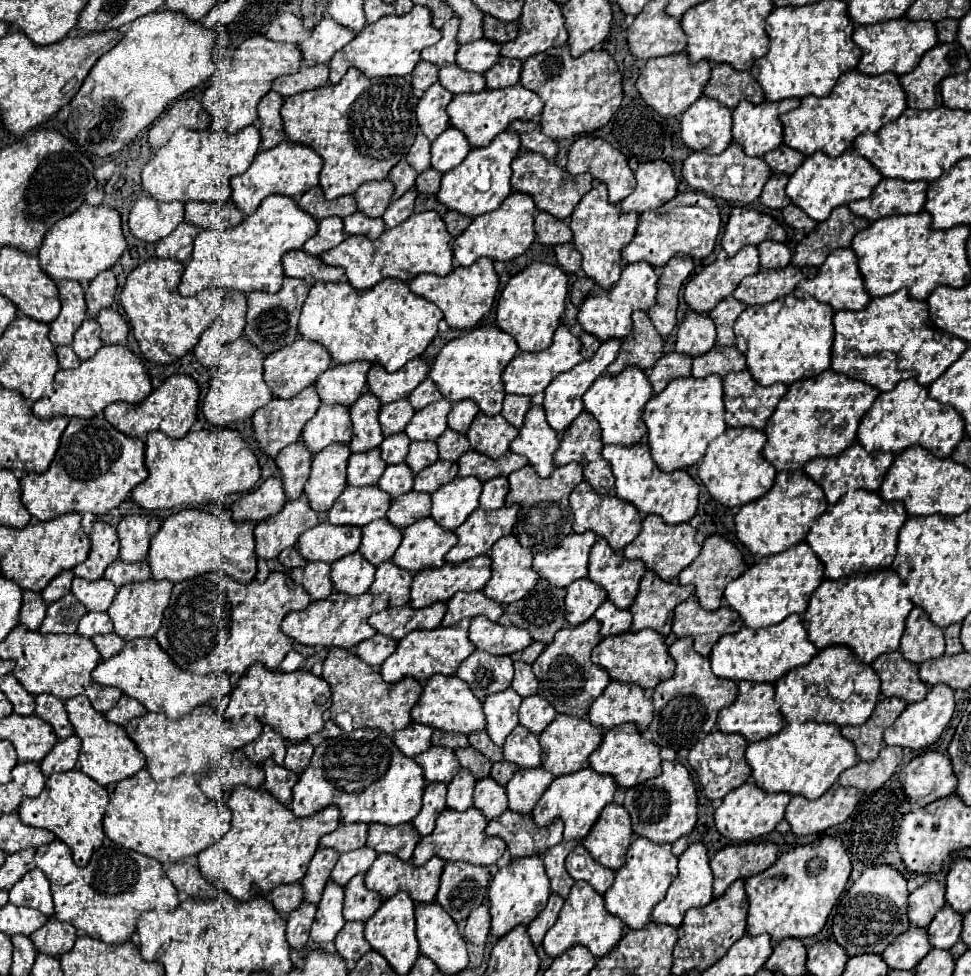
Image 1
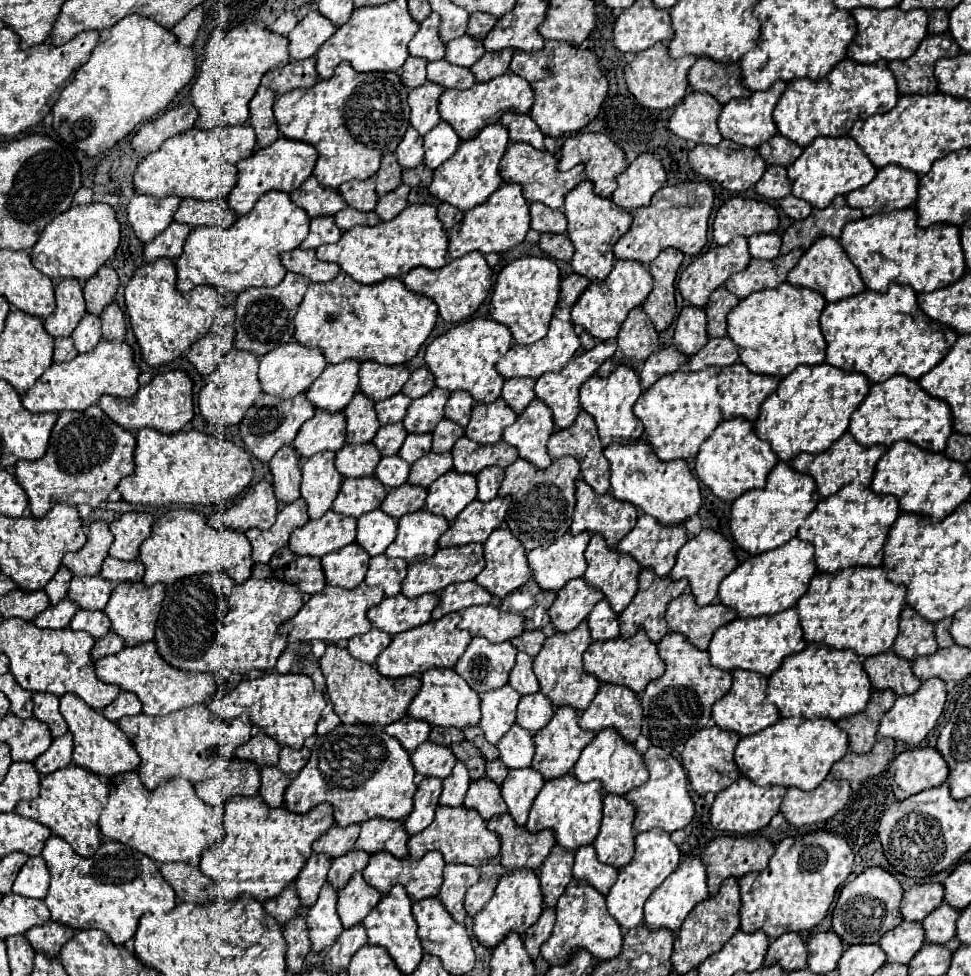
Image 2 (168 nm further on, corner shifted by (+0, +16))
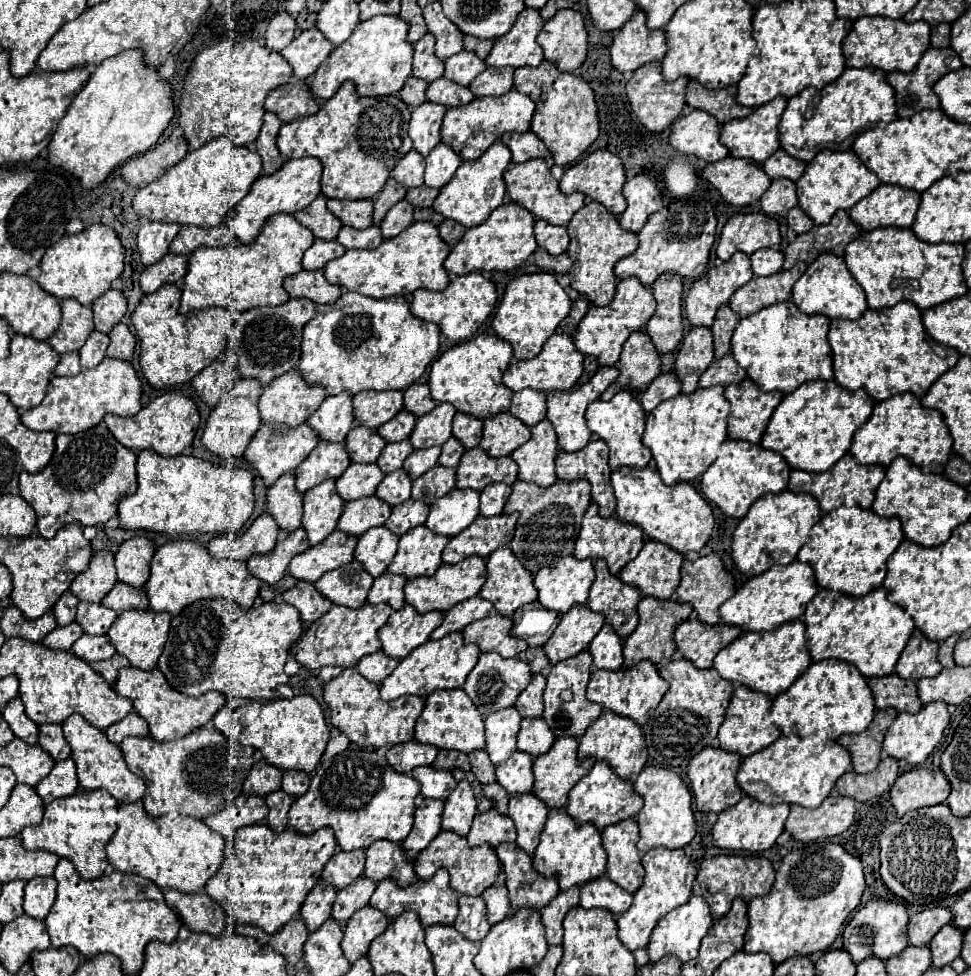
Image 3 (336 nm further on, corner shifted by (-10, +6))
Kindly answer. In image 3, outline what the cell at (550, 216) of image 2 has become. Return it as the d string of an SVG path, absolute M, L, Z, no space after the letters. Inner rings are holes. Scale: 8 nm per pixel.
M538 220L534 226L536 242L550 254L562 254L568 248L568 232L564 226L554 226L546 220Z

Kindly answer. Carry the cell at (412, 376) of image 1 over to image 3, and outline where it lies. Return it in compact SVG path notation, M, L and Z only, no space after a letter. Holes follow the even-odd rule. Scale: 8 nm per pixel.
M364 390L354 398L356 420L368 428L378 428L404 408L402 390Z

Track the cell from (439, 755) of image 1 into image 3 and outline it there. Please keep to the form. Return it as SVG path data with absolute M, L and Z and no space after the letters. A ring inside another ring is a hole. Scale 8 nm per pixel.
M420 766L412 770L412 776L420 782L420 794L426 798L446 800L456 788L456 780L450 770L436 770L434 766Z

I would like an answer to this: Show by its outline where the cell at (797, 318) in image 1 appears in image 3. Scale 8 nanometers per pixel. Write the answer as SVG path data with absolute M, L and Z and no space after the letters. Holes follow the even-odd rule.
M792 300L778 302L762 308L760 312L746 316L738 322L732 336L732 356L736 362L748 372L748 376L760 386L764 392L780 390L782 394L790 394L798 386L810 380L830 380L832 378L832 354L828 346L828 330L830 320L824 314L804 314Z

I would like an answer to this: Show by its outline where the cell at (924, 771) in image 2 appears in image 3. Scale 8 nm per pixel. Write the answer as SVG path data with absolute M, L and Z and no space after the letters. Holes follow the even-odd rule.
M912 768L898 776L890 790L890 802L894 804L898 816L946 802L950 796L950 780L940 768Z

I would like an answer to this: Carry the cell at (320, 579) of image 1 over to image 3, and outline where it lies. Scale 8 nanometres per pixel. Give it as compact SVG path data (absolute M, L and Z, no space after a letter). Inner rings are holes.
M298 580L296 586L288 588L284 594L282 594L284 602L292 604L294 608L298 608L300 612L300 618L304 622L314 622L318 620L324 612L330 610L332 602L328 602L312 582L306 582L306 580Z

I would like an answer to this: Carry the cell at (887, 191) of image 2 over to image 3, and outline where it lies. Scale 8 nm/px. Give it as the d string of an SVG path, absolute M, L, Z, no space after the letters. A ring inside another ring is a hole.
M880 184L870 196L862 198L848 214L862 230L874 230L882 226L910 228L916 220L920 206L920 194L916 190L904 190L902 186Z

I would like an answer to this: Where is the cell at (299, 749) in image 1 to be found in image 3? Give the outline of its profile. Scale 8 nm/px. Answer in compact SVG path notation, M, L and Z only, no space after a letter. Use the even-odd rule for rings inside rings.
M284 770L284 778L282 778L282 790L292 794L292 796L300 796L308 790L308 782L310 782L310 774L302 772L302 770Z

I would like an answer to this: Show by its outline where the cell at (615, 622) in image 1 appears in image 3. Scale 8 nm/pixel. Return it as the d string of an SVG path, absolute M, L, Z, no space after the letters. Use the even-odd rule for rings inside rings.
M604 624L590 644L590 654L596 668L616 670L622 666L622 638L610 624Z

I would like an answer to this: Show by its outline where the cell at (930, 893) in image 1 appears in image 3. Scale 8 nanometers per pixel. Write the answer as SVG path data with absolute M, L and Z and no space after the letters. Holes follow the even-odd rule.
M930 908L930 910L922 910L918 914L914 914L908 922L908 942L914 946L922 946L928 944L934 934L952 920L952 914L948 908Z

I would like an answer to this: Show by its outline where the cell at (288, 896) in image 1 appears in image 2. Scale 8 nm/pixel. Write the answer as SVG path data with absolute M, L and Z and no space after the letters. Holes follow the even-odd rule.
M294 886L284 888L284 892L278 898L272 898L264 904L264 910L284 928L294 916L298 916L298 908L300 908L300 900L298 894L294 890Z

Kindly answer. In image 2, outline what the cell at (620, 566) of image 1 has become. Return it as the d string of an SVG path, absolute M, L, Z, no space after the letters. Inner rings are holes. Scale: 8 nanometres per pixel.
M594 534L594 536L590 538L590 544L588 544L588 548L586 548L586 562L588 562L588 570L586 570L586 574L584 574L586 584L592 586L592 588L602 590L602 594L604 594L604 598L608 600L610 608L612 608L616 614L620 614L620 612L628 606L628 602L634 598L634 594L636 594L638 574L640 574L640 570L642 570L640 564L638 564L634 558L630 558L628 554L610 550L610 548L604 544L602 536L598 536L598 534Z

